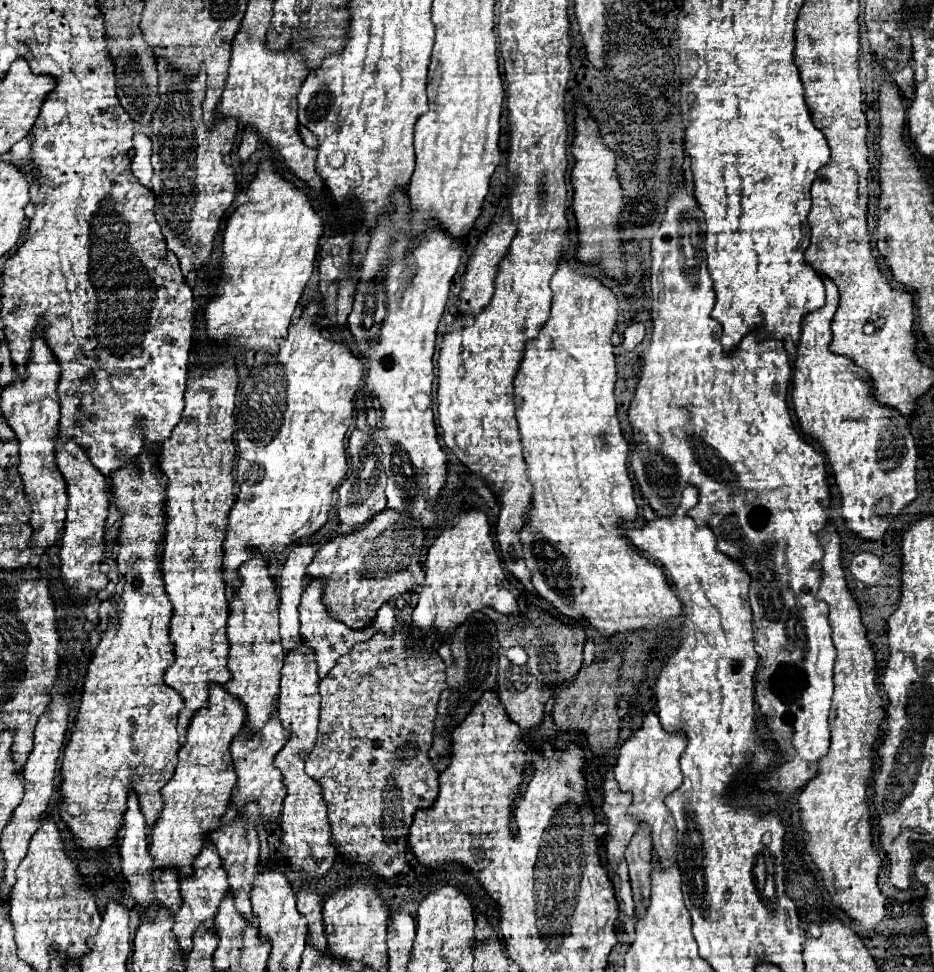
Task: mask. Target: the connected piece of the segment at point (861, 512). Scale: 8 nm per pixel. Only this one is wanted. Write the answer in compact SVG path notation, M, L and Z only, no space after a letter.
M823 278L823 284L827 290L825 306L807 314L801 324L791 398L801 430L817 440L829 458L841 492L841 514L847 528L861 540L877 542L887 532L885 518L899 516L917 498L917 448L907 420L875 400L869 374L849 358L829 350L831 320L839 304L839 292L831 280Z

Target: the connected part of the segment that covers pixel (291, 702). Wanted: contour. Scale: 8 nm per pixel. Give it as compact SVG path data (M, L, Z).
M301 642L297 650L287 654L285 666L281 672L281 690L279 690L277 710L279 710L283 728L287 728L289 732L289 740L275 756L275 766L281 770L283 784L287 788L287 796L281 812L279 852L295 872L303 874L305 882L315 882L321 876L325 876L337 858L337 850L331 844L331 830L329 830L325 802L321 798L321 788L303 770L305 768L303 758L305 754L311 752L317 738L319 704L321 704L321 696L319 696L319 676L317 676L315 654L311 652L309 646Z

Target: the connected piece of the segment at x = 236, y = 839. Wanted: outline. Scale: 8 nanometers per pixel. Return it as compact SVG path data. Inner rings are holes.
M251 802L249 806L243 808L245 812L235 820L233 826L221 826L217 832L213 832L209 836L209 840L213 842L213 846L217 848L217 854L221 856L223 868L229 876L229 888L235 896L235 908L237 912L249 922L253 922L253 914L251 914L251 904L249 904L249 892L253 888L253 876L257 874L259 868L259 840L257 840L257 832L255 832L255 824L257 824L257 804Z

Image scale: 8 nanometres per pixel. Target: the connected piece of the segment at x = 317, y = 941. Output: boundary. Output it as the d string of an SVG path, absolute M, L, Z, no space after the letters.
M305 884L297 896L297 910L305 916L311 944L321 950L327 950L327 940L323 932L323 918L321 918L321 898L311 890L309 884Z

